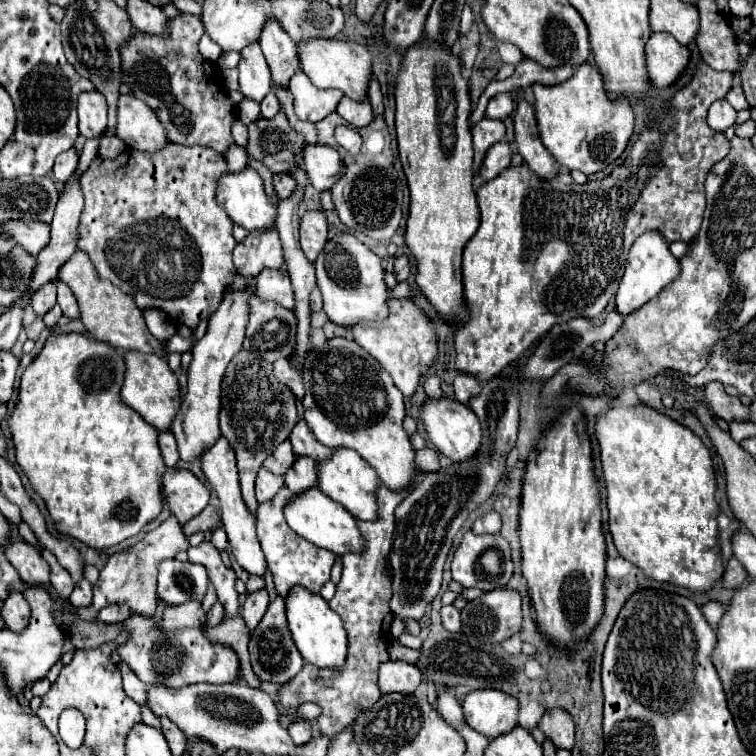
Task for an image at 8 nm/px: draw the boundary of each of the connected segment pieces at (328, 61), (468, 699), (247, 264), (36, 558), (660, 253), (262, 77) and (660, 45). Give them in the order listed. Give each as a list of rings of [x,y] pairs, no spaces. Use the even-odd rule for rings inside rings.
[[[308,39],[296,43],[296,47],[300,55],[300,69],[316,87],[340,89],[350,99],[364,99],[368,79],[372,75],[372,57],[364,45],[340,39]]]
[[[496,689],[472,691],[462,701],[466,723],[478,733],[494,739],[518,723],[518,701]]]
[[[250,231],[242,243],[234,247],[234,265],[240,275],[252,279],[266,267],[282,267],[282,245],[278,231]]]
[[[12,539],[6,545],[4,553],[6,553],[8,561],[14,565],[14,569],[18,571],[22,583],[26,583],[28,587],[34,587],[34,589],[50,585],[50,567],[32,545]]]
[[[646,231],[640,235],[628,255],[624,277],[620,281],[620,289],[616,293],[616,307],[622,315],[628,315],[636,309],[640,309],[644,303],[660,295],[668,283],[674,283],[680,277],[680,261],[670,253],[670,243],[660,235],[660,231]]]
[[[254,43],[252,47],[244,47],[244,51],[240,53],[238,71],[240,71],[240,91],[244,97],[262,101],[266,93],[272,89],[268,63],[258,43]]]
[[[652,33],[644,57],[650,83],[654,87],[668,87],[688,65],[690,51],[668,33]]]

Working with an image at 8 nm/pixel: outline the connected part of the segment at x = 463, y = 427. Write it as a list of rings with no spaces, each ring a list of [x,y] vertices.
[[[428,397],[420,407],[420,421],[426,431],[426,439],[450,461],[466,461],[476,453],[476,447],[480,447],[480,437],[482,437],[480,421],[468,405],[462,405],[448,397],[440,399]]]

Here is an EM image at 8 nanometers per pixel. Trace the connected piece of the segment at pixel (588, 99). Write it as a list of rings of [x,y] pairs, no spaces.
[[[582,63],[570,79],[560,85],[532,85],[534,91],[534,109],[536,109],[536,123],[540,131],[540,139],[544,147],[554,155],[560,167],[568,167],[570,171],[582,171],[584,175],[592,175],[608,167],[614,159],[622,155],[626,149],[630,135],[634,131],[634,115],[632,107],[626,97],[608,97],[604,89],[604,77],[600,77],[598,67],[590,63]]]

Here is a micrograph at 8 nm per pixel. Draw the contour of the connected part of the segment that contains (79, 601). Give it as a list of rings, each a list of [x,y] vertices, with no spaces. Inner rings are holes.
[[[82,579],[80,583],[76,583],[68,601],[74,607],[88,607],[92,603],[92,585],[88,583],[88,579]]]

